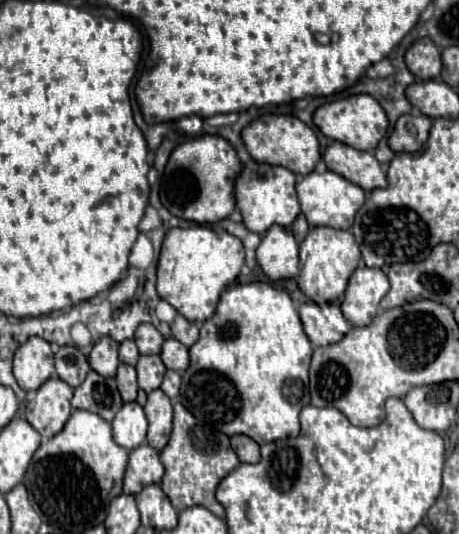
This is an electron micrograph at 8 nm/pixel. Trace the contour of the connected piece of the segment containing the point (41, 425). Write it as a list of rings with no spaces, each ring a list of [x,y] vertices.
[[[50,377],[36,393],[36,397],[26,405],[28,423],[42,435],[54,437],[66,425],[72,407],[72,387],[58,377]]]

